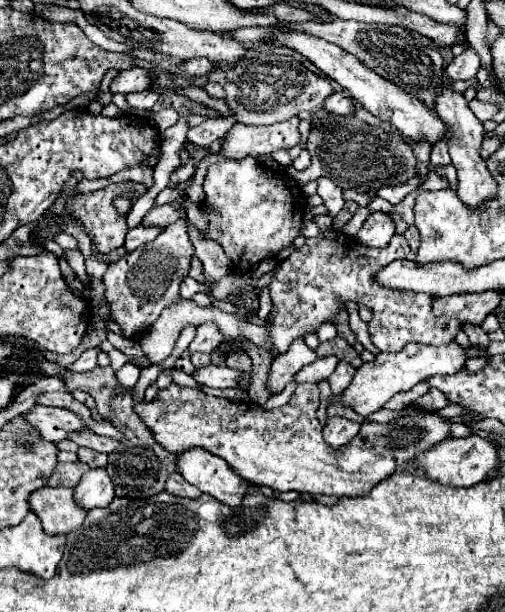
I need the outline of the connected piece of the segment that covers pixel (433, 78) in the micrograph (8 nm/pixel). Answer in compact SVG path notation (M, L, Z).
M334 17L328 23L316 23L316 21L304 21L304 23L288 23L288 31L298 29L308 35L326 39L328 43L334 43L342 47L344 51L352 53L356 59L360 59L368 69L378 73L380 77L394 81L394 85L400 85L408 95L420 97L428 109L434 109L436 97L440 97L440 89L444 89L444 59L438 53L438 49L426 47L410 33L400 29L398 25L366 25L358 21L342 21Z

